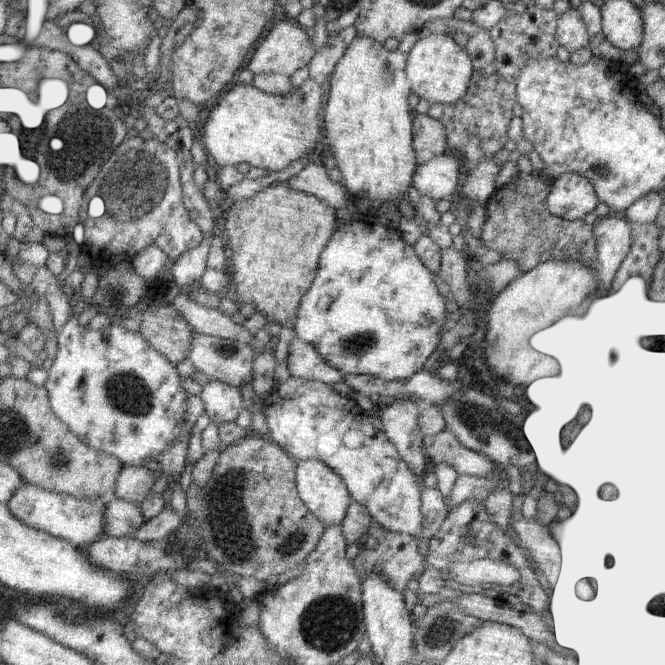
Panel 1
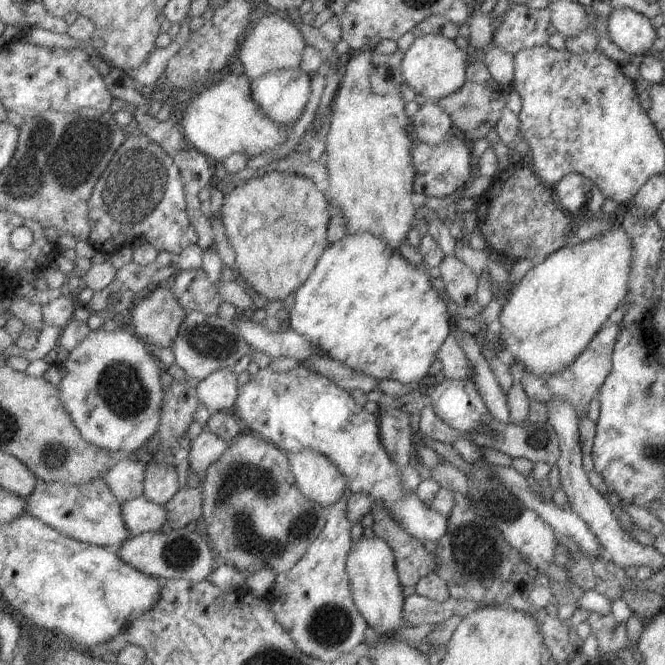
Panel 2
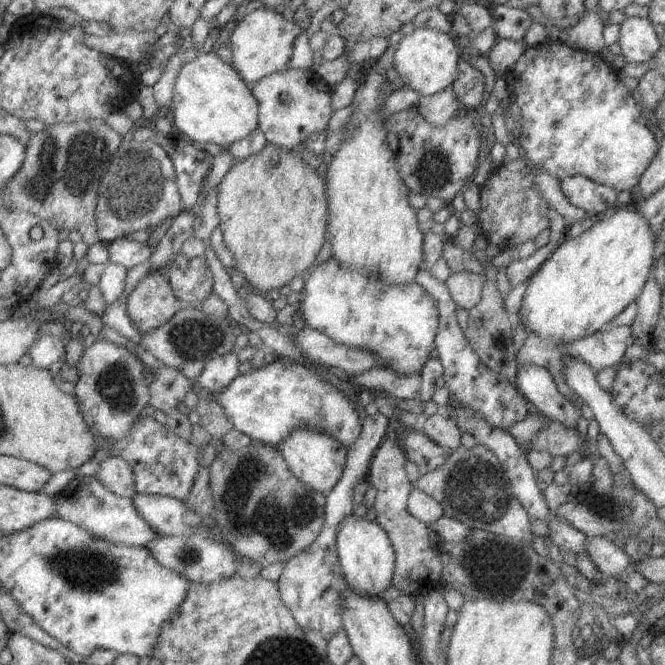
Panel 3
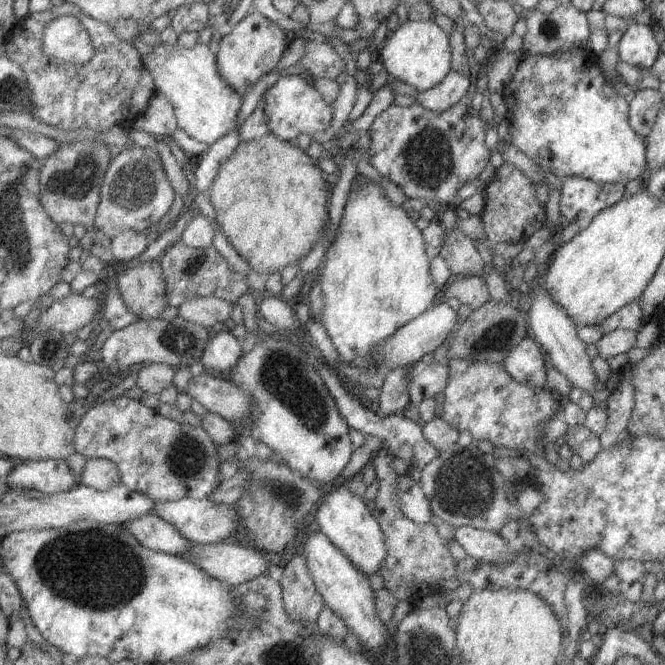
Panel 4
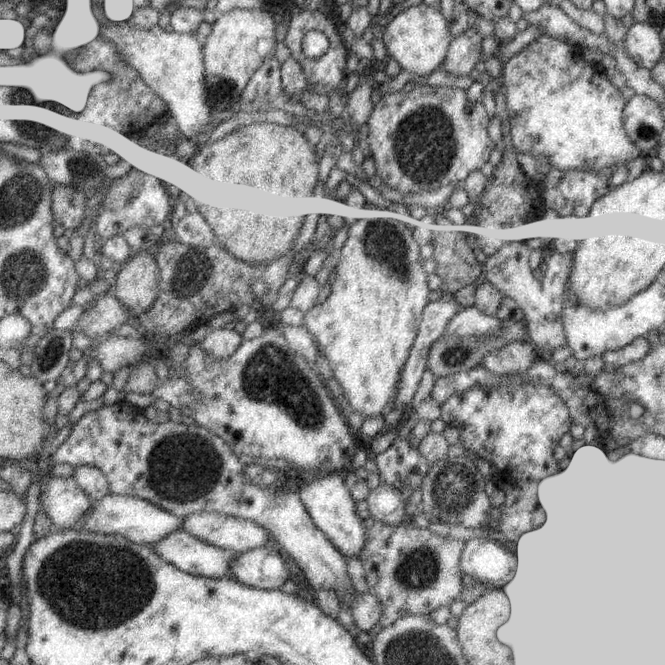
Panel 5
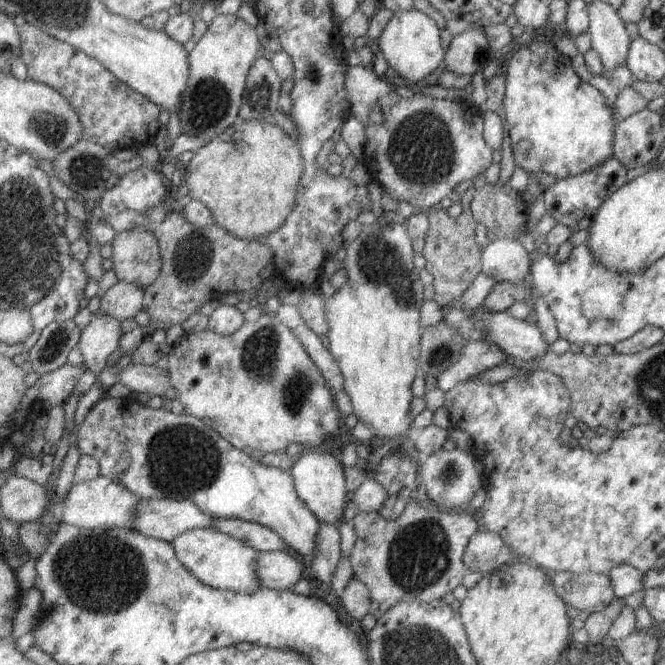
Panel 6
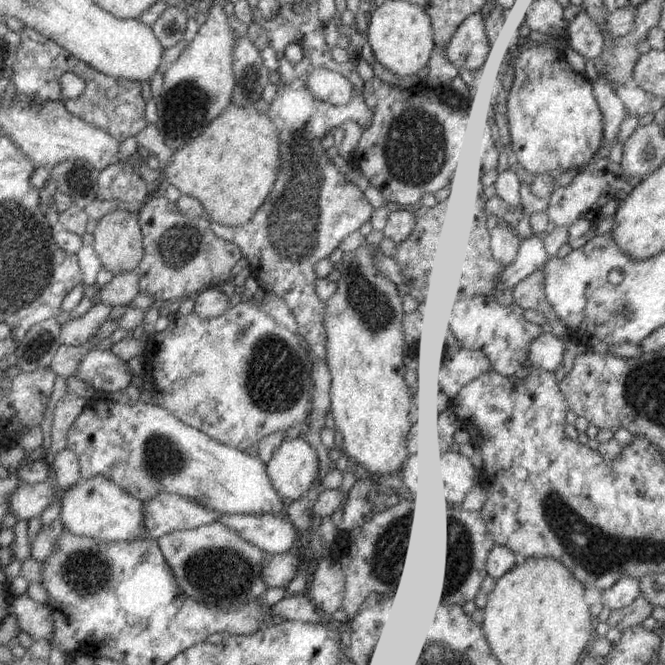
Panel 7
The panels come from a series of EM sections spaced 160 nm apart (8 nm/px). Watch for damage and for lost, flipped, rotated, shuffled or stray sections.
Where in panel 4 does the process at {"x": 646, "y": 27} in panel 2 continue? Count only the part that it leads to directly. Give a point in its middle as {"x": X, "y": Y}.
{"x": 637, "y": 47}

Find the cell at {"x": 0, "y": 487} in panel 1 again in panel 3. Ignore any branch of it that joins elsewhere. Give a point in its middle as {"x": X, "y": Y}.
{"x": 25, "y": 475}

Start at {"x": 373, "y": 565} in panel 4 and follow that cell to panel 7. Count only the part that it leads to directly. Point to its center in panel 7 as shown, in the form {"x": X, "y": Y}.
{"x": 294, "y": 467}

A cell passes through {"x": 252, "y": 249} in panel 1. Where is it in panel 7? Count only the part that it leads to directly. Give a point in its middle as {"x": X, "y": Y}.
{"x": 232, "y": 167}

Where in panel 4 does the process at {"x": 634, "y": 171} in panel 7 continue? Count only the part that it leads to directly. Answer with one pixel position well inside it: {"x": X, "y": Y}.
{"x": 643, "y": 108}

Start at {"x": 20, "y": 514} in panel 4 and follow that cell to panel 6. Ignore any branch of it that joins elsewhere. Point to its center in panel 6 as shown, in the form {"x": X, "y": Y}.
{"x": 163, "y": 519}

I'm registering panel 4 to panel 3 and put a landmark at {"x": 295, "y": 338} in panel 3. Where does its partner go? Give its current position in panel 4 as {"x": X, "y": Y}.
{"x": 295, "y": 338}

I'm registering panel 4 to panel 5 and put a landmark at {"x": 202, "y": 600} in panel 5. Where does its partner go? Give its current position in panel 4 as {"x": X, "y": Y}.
{"x": 203, "y": 595}

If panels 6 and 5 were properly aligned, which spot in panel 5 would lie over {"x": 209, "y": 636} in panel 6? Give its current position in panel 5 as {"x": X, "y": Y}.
{"x": 208, "y": 641}

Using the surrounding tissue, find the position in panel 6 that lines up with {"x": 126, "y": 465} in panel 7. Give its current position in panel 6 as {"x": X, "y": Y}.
{"x": 139, "y": 468}

